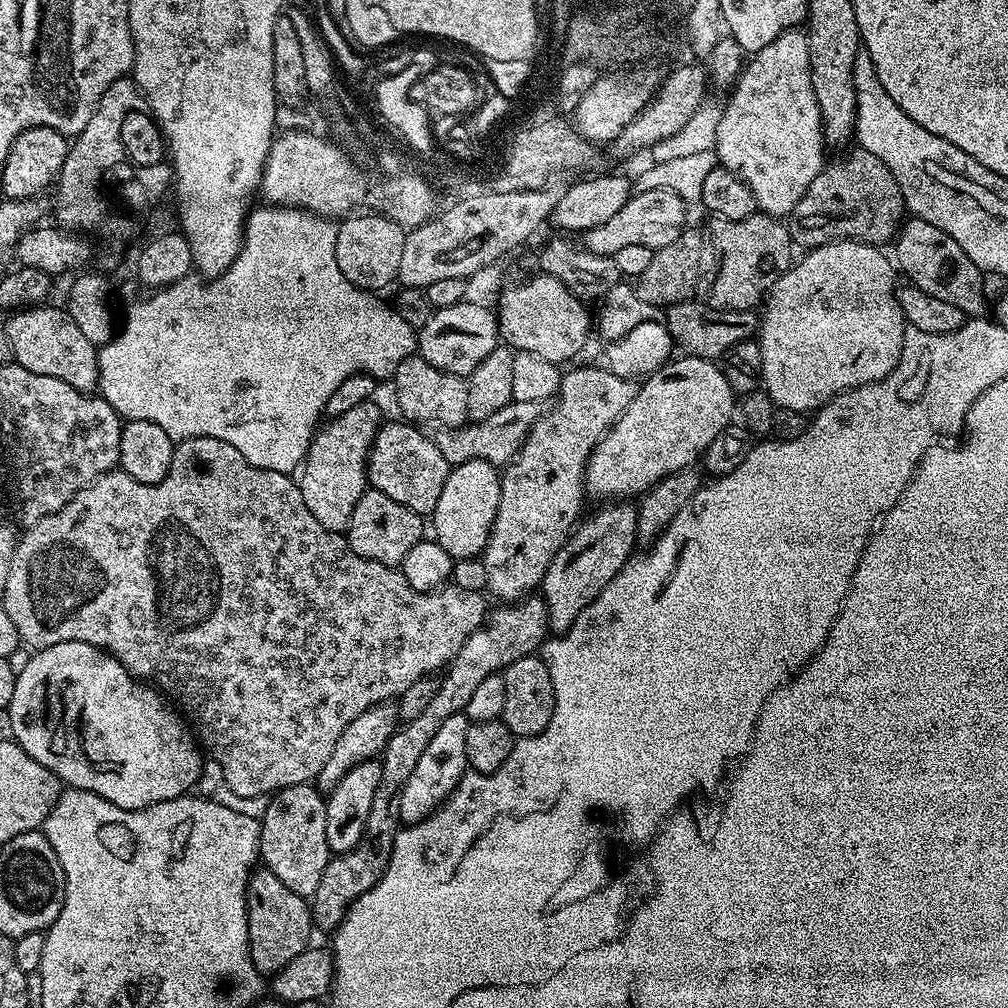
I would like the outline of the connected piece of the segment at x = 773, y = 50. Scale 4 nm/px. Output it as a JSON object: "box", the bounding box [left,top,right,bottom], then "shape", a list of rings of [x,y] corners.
{"box":[715,31,826,218],"shape":[[[803,31],[783,32],[762,51],[755,53],[743,66],[743,71],[731,91],[728,105],[723,105],[717,126],[715,146],[719,167],[730,170],[750,190],[761,213],[777,218],[787,217],[798,206],[802,194],[814,182],[826,163],[826,145],[820,123],[820,107],[810,82],[810,46]]]}

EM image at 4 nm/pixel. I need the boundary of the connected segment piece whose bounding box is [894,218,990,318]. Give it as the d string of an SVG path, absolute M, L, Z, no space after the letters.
M908 218L901 223L894 237L895 244L895 263L911 287L926 290L926 294L934 294L942 298L942 302L958 306L965 318L980 318L987 313L984 312L987 308L989 311L990 304L984 301L985 273L946 230L938 230L938 226L930 226L925 220Z

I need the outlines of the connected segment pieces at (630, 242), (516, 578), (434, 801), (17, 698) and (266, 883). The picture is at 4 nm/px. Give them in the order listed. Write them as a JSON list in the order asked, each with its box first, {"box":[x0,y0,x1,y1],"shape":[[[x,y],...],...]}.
[{"box":[583,188,686,258],"shape":[[[665,188],[637,191],[629,196],[626,206],[622,206],[618,214],[602,222],[602,226],[594,226],[590,231],[583,233],[583,247],[594,254],[614,258],[618,250],[623,250],[625,246],[646,246],[653,250],[670,246],[670,242],[674,242],[674,238],[678,238],[678,234],[686,227],[684,208],[686,208],[685,200]]]},{"box":[482,366,637,602],"shape":[[[607,366],[601,368],[576,368],[573,372],[565,371],[560,377],[560,391],[558,399],[551,405],[552,409],[545,411],[538,418],[538,422],[534,422],[534,426],[529,430],[528,437],[524,439],[524,445],[518,450],[518,454],[513,458],[511,464],[503,469],[500,477],[500,485],[502,486],[502,498],[498,502],[498,510],[494,518],[494,526],[490,530],[490,538],[486,542],[482,553],[482,561],[486,568],[487,591],[497,596],[500,602],[519,602],[535,593],[537,589],[544,583],[544,575],[550,566],[550,562],[554,558],[554,554],[558,554],[558,550],[562,550],[562,546],[568,541],[572,535],[578,521],[581,519],[582,511],[580,507],[586,501],[586,489],[584,486],[584,467],[588,465],[590,454],[594,450],[594,446],[598,446],[598,442],[612,429],[612,424],[626,410],[626,406],[630,406],[630,402],[636,396],[637,385],[631,379],[619,377],[614,374]]]},{"box":[400,712,469,825],"shape":[[[464,712],[454,714],[438,726],[438,734],[430,741],[430,746],[418,758],[410,779],[406,786],[402,786],[402,798],[400,799],[400,819],[405,825],[416,824],[420,820],[431,815],[458,786],[465,772],[469,770],[468,759],[466,758],[466,730],[469,726],[469,719]]]},{"box":[7,642,202,810],"shape":[[[58,642],[51,644],[48,648],[33,651],[22,673],[16,676],[14,698],[10,698],[10,706],[7,711],[10,714],[10,723],[14,726],[12,739],[22,746],[22,750],[26,750],[26,754],[30,754],[30,758],[34,758],[34,762],[42,762],[42,766],[46,766],[46,770],[50,770],[57,776],[61,785],[93,792],[106,798],[106,802],[114,802],[114,806],[122,806],[126,810],[138,810],[146,806],[154,806],[158,802],[166,802],[179,796],[189,795],[199,782],[202,765],[201,749],[198,747],[189,725],[169,707],[165,697],[155,687],[137,680],[124,669],[122,662],[118,662],[109,652],[95,648],[92,644]]]},{"box":[246,868,314,974],"shape":[[[257,868],[257,872],[255,869],[249,875],[246,894],[248,953],[257,972],[275,974],[286,966],[286,962],[298,958],[298,954],[309,948],[311,940],[308,939],[314,933],[312,909],[305,897],[294,894],[294,890],[282,883],[269,868]]]}]

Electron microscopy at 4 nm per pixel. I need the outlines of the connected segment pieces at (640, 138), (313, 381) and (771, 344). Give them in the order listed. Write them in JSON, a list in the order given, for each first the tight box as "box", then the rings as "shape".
[{"box":[610,62,710,156],"shape":[[[692,62],[694,64],[684,64],[681,68],[673,70],[669,76],[663,77],[662,83],[658,88],[658,95],[640,112],[639,116],[634,118],[634,122],[630,126],[626,126],[626,130],[622,130],[622,134],[618,134],[618,138],[611,141],[610,148],[613,148],[620,156],[632,156],[635,152],[647,153],[655,144],[660,144],[666,138],[670,138],[674,134],[678,134],[684,129],[684,124],[705,103],[704,95],[708,92],[710,87],[710,73],[709,69],[703,63]]]},{"box":[98,207,418,474],"shape":[[[253,207],[249,211],[238,258],[234,258],[232,265],[222,275],[205,278],[199,274],[189,274],[170,286],[149,291],[144,294],[148,296],[134,301],[129,306],[128,313],[122,316],[122,323],[110,343],[99,349],[98,392],[125,421],[154,422],[154,426],[162,426],[162,430],[166,430],[166,434],[170,434],[174,442],[189,440],[195,436],[218,438],[222,442],[230,442],[230,446],[234,446],[234,450],[238,450],[238,454],[242,454],[246,462],[262,470],[278,470],[292,474],[304,463],[304,456],[312,445],[314,429],[321,423],[330,394],[356,373],[372,376],[377,382],[383,382],[387,376],[388,379],[395,377],[401,362],[417,351],[418,332],[406,322],[402,322],[402,318],[389,301],[387,304],[386,301],[379,300],[379,295],[356,288],[342,276],[335,258],[337,225],[331,219],[315,216],[313,212],[302,208],[263,207]]]},{"box":[758,240,906,414],"shape":[[[833,240],[830,244],[823,244],[805,251],[804,257],[801,260],[799,257],[792,267],[787,268],[778,278],[778,282],[774,282],[774,286],[768,291],[766,303],[762,308],[762,315],[758,320],[758,343],[762,350],[760,379],[763,391],[768,393],[768,397],[772,399],[777,408],[812,414],[823,408],[828,401],[833,400],[840,392],[848,392],[851,388],[872,384],[875,380],[886,378],[886,374],[890,374],[890,370],[894,370],[894,366],[898,363],[902,354],[906,321],[900,309],[898,283],[896,284],[896,276],[898,280],[897,269],[894,267],[893,261],[889,257],[888,261],[880,252],[883,251],[875,244],[863,244],[857,240]]]}]

